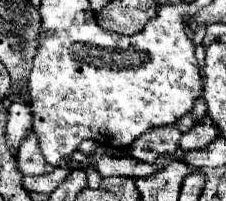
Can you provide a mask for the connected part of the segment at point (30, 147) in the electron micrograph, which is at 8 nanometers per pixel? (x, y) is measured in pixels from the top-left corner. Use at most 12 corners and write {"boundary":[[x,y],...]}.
{"boundary":[[34,130],[18,150],[18,168],[24,176],[46,172]]}

